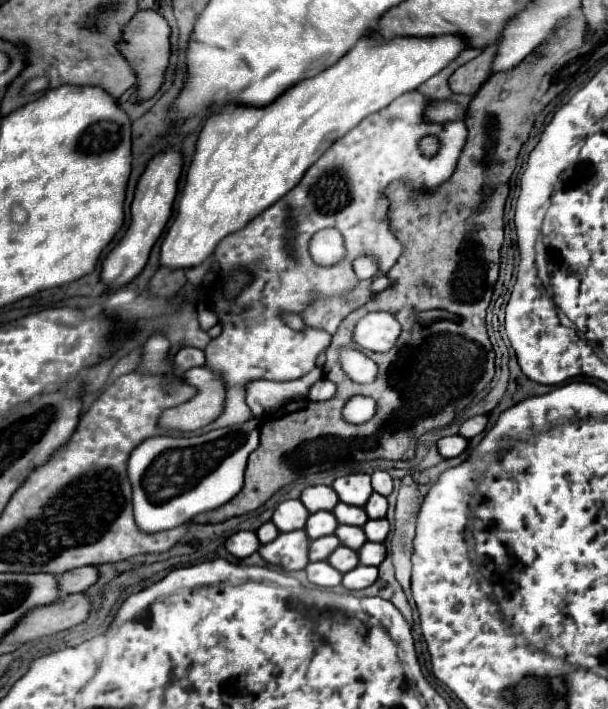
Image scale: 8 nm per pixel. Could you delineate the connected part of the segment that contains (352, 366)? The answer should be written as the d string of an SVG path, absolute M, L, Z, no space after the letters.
M342 348L340 363L343 371L357 383L371 383L377 377L377 365L358 350Z

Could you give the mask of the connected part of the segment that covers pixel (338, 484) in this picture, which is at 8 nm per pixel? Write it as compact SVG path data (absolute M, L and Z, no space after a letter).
M365 473L337 477L331 487L335 489L341 503L355 505L355 507L363 507L367 503L367 499L371 497L371 493L373 493L371 477L365 475Z

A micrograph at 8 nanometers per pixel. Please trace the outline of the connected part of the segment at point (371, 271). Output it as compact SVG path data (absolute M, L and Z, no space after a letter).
M359 257L353 261L353 269L359 279L371 279L377 273L377 263L373 263L369 257Z

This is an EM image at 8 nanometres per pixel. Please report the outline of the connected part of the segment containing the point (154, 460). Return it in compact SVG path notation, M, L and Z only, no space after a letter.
M259 421L209 431L193 437L157 435L145 439L129 457L127 475L133 487L135 523L145 533L173 529L203 511L233 499L243 487L247 457L259 445Z

